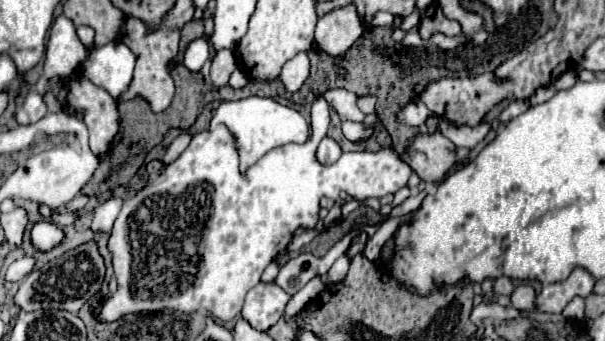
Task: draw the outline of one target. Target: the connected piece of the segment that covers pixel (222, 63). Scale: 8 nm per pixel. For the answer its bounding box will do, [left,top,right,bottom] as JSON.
[211,50,233,86]

